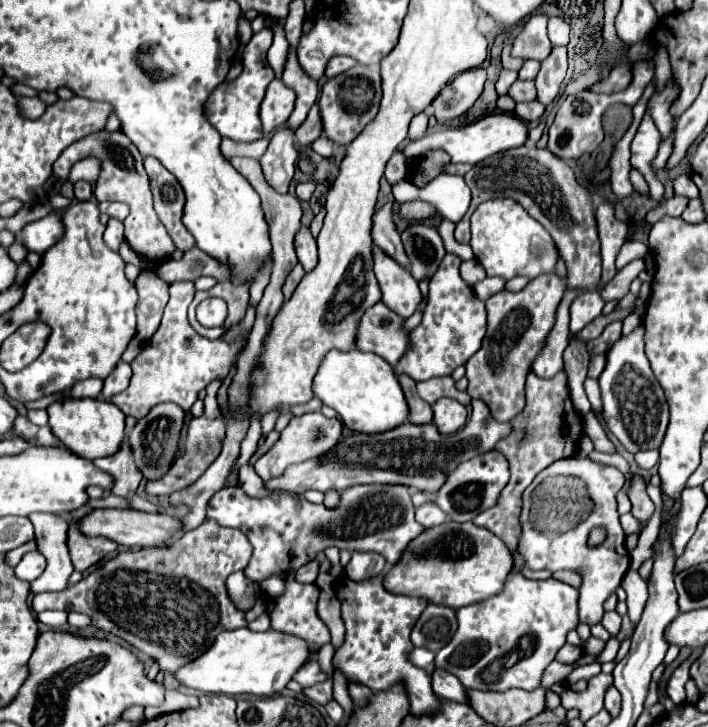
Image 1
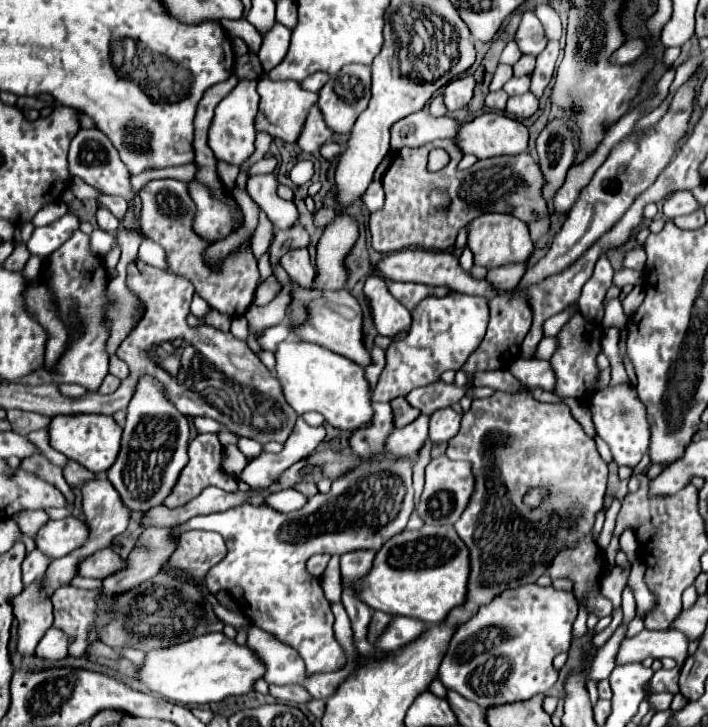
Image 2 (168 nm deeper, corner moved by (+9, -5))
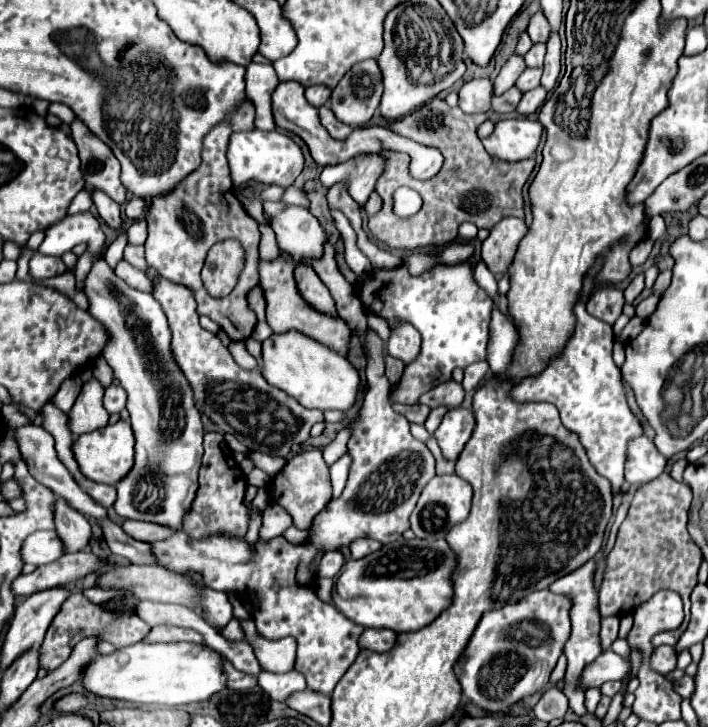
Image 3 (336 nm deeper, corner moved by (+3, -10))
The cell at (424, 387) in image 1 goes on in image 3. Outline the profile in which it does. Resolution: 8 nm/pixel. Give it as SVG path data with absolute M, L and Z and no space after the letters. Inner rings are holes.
M448 379L440 385L436 385L434 389L430 389L428 393L424 393L420 397L420 403L428 405L428 407L440 407L440 405L448 405L448 407L458 407L464 399L464 389L458 381Z

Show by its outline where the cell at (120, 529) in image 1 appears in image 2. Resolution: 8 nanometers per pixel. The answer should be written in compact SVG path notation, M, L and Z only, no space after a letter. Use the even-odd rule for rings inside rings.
M68 516L64 520L50 520L36 536L36 548L46 556L62 558L84 546L90 538L90 526L84 520Z

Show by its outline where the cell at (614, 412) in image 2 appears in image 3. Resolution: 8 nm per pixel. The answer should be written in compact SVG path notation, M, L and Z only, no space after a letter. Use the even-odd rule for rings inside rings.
M644 435L632 439L628 445L628 463L626 463L626 481L630 487L642 487L660 477L666 467L666 459L656 451L654 443Z

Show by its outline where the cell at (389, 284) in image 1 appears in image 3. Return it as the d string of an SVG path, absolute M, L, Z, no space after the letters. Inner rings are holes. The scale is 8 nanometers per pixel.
M400 325L396 331L392 331L388 341L388 355L394 359L400 359L404 365L410 365L418 353L420 353L420 333L410 325Z

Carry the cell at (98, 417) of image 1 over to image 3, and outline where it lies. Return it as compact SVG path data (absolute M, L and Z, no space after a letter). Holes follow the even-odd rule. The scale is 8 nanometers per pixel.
M116 421L114 425L106 425L104 429L84 433L80 435L74 445L72 445L74 457L80 465L80 471L96 481L96 483L106 483L106 485L116 485L120 479L124 479L132 465L134 465L134 433L128 421Z

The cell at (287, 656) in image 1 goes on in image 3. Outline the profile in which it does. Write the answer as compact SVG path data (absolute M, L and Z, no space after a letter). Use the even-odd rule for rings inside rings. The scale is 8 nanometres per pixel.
M136 643L116 649L114 653L98 655L84 665L80 683L86 693L96 697L164 707L198 703L226 687L220 653L202 643Z

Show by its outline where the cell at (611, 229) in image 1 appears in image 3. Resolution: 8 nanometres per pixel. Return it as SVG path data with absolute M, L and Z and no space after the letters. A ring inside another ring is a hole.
M604 285L604 287L598 287L590 295L586 309L588 309L590 315L612 325L620 317L624 303L626 303L626 299L624 299L622 289L618 289L614 285Z

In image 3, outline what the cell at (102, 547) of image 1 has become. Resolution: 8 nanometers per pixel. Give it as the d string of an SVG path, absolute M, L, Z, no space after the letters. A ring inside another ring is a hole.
M122 565L106 571L104 575L98 577L100 587L122 587L134 591L138 599L148 599L148 601L158 601L158 603L176 603L192 609L196 615L200 615L208 625L212 625L216 631L224 629L226 623L232 619L232 605L228 601L228 595L222 591L212 591L210 587L194 583L190 577L172 573L160 567L140 567L140 565Z

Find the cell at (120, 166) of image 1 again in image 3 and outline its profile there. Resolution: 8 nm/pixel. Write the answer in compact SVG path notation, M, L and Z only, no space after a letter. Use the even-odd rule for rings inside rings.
M82 121L70 123L72 139L80 151L82 161L82 175L86 185L94 189L102 189L110 197L126 197L126 189L120 181L120 163L110 151L108 145L104 145Z

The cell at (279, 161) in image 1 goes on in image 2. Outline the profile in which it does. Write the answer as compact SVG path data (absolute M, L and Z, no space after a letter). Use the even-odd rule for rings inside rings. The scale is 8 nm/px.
M256 174L248 180L250 198L266 212L274 228L290 228L298 222L298 210L294 202L286 202L278 196L276 174Z

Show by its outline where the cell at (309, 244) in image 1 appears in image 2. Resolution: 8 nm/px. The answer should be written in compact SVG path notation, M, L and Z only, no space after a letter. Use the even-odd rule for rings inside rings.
M296 248L290 250L288 254L282 256L282 268L288 272L290 280L302 288L310 288L314 280L314 266L310 262L310 254L306 248Z

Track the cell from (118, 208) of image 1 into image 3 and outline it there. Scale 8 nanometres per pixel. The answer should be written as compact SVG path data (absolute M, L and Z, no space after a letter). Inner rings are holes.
M132 197L128 203L126 203L126 215L128 215L128 219L140 219L142 215L144 215L144 207L146 207L146 203L144 203L144 199L140 199L140 197Z

